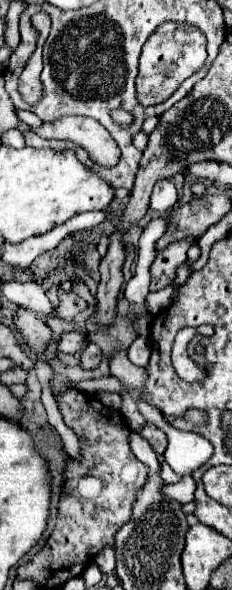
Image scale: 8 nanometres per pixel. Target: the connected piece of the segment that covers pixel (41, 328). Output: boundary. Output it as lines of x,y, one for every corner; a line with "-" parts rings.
18,308
16,312
16,326
20,328
24,340
28,340
28,346
32,346
32,354
40,354
44,344
44,340
50,340
50,328
36,316
36,312
28,310
28,308

